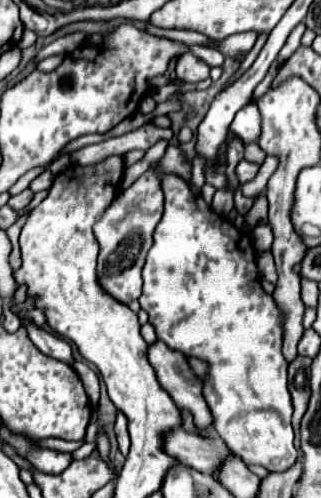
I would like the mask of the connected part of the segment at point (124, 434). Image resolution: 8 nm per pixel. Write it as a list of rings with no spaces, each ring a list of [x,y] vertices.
[[[122,412],[117,414],[115,436],[117,436],[118,448],[121,450],[121,454],[127,456],[127,452],[129,452],[129,432],[127,432],[127,418]]]

